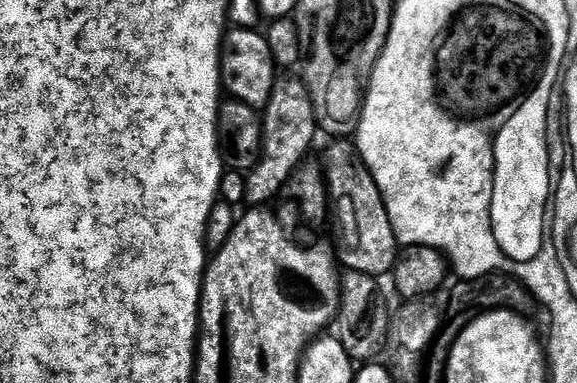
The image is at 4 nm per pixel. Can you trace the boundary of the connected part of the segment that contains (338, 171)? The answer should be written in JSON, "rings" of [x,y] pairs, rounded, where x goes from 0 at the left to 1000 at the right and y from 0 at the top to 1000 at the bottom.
{"rings":[[[574,368],[567,384],[567,397],[560,405],[560,452],[567,491],[567,527],[577,543],[577,572],[588,590],[588,606],[581,614],[581,645],[588,653],[588,676],[596,687],[603,710],[622,710],[648,723],[676,710],[679,687],[688,658],[688,627],[685,603],[678,593],[678,580],[671,564],[671,548],[664,533],[660,504],[646,473],[646,462],[638,452],[634,431],[622,410],[620,392],[608,368]]]}

